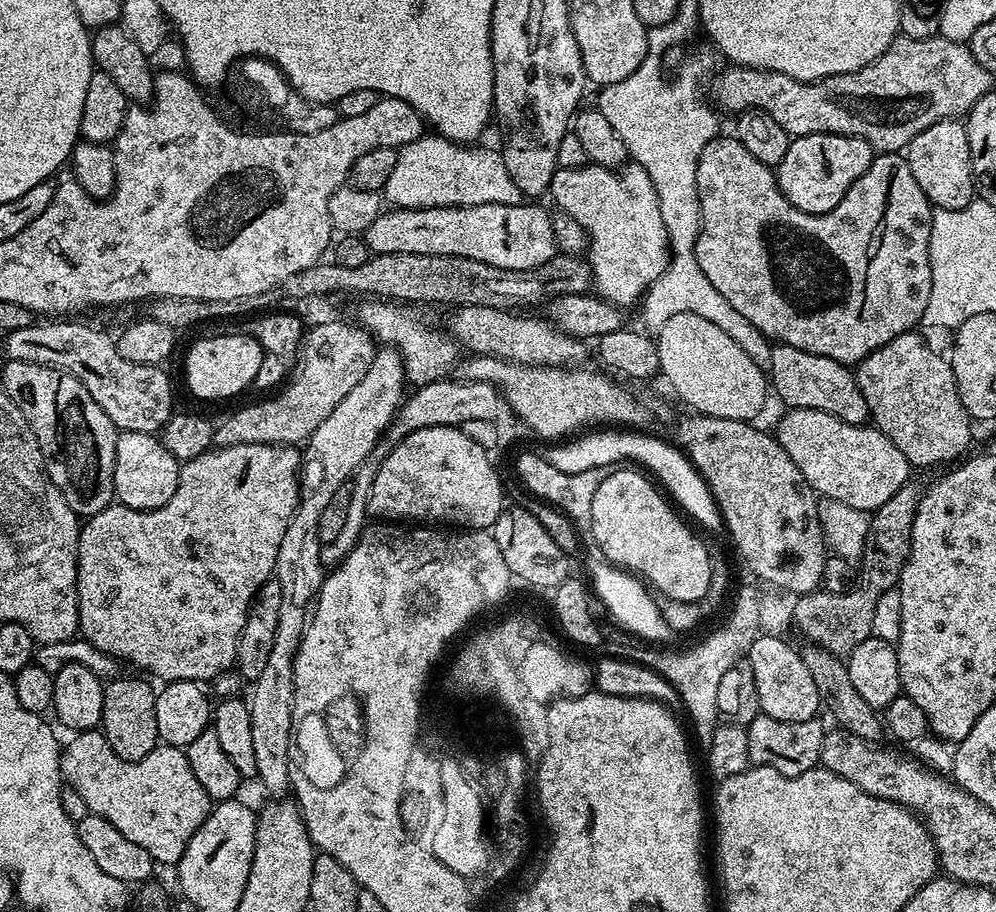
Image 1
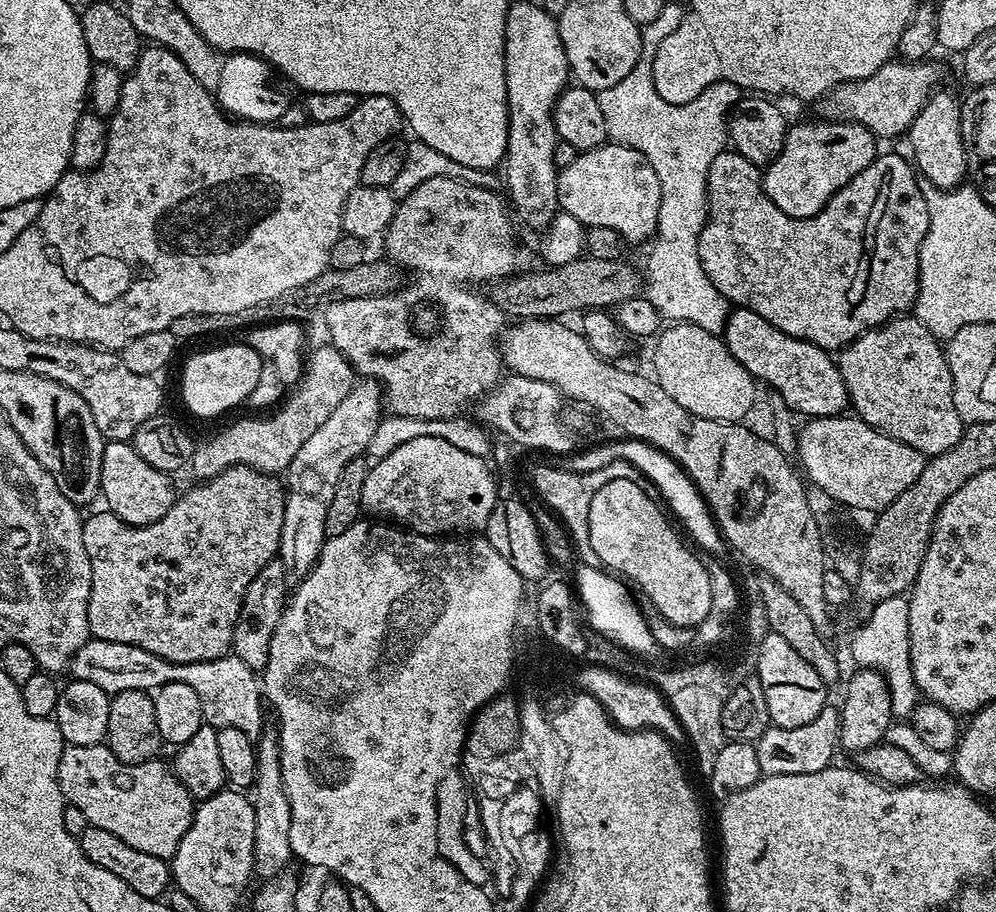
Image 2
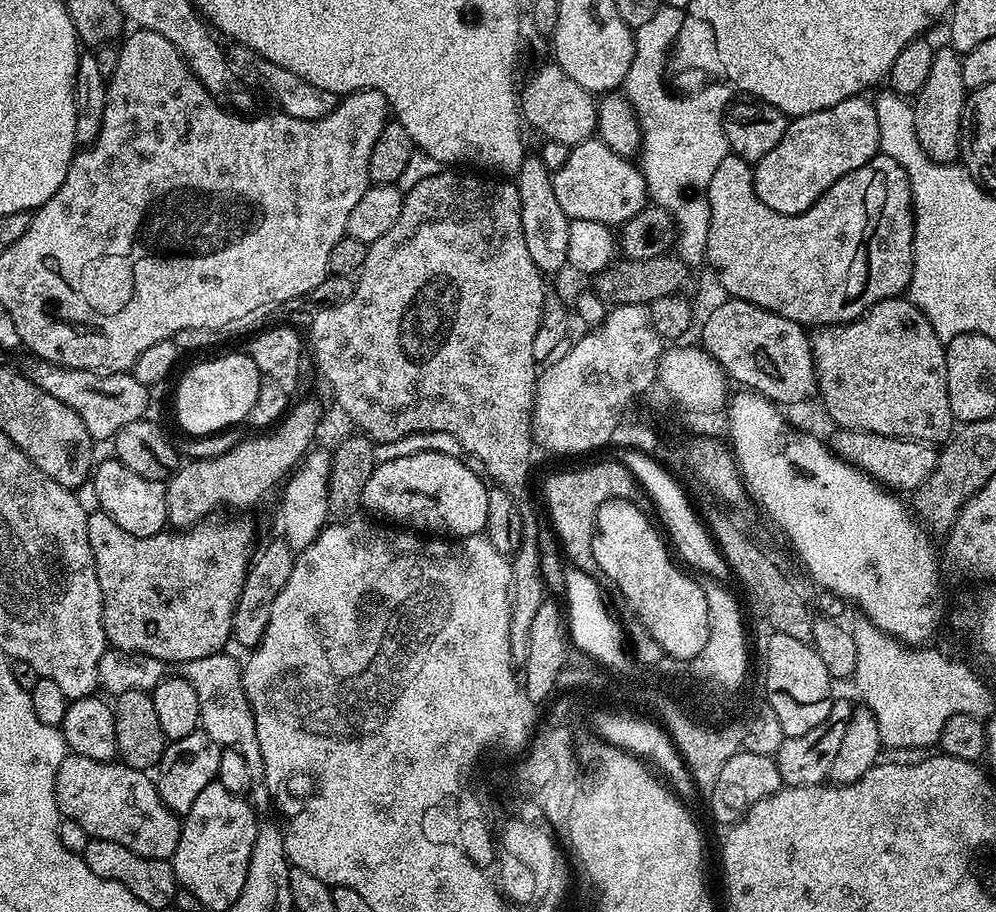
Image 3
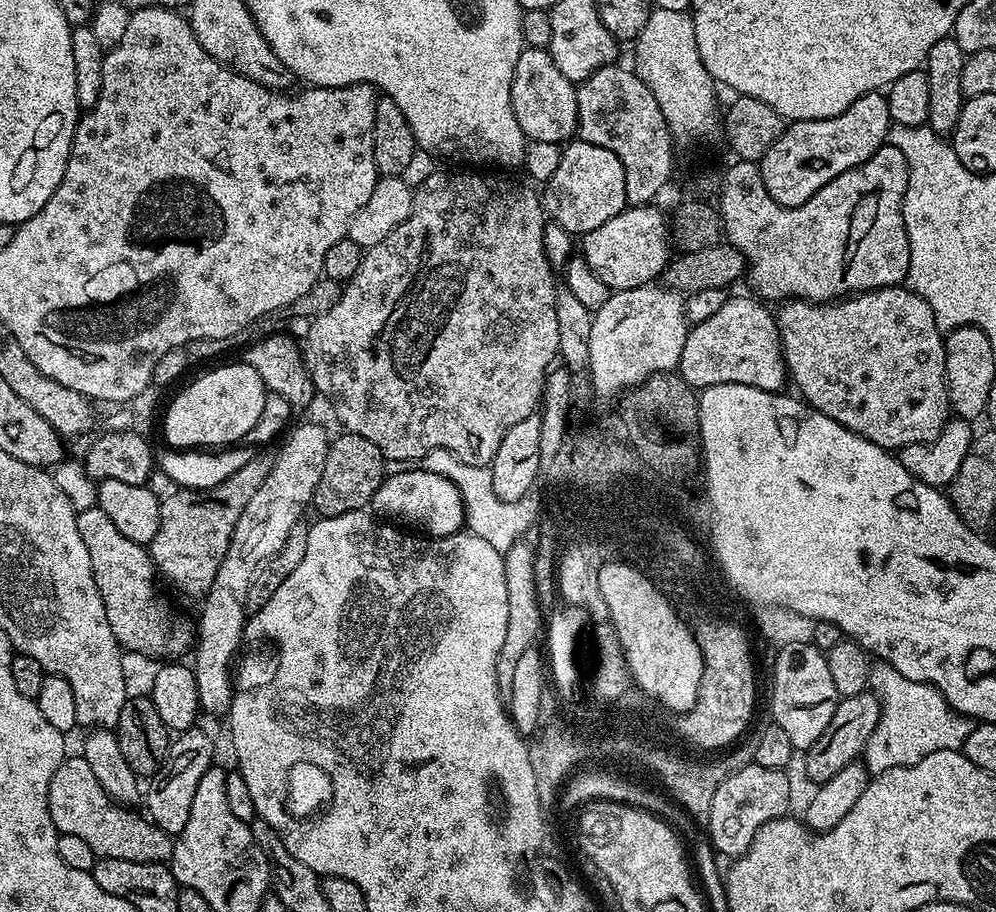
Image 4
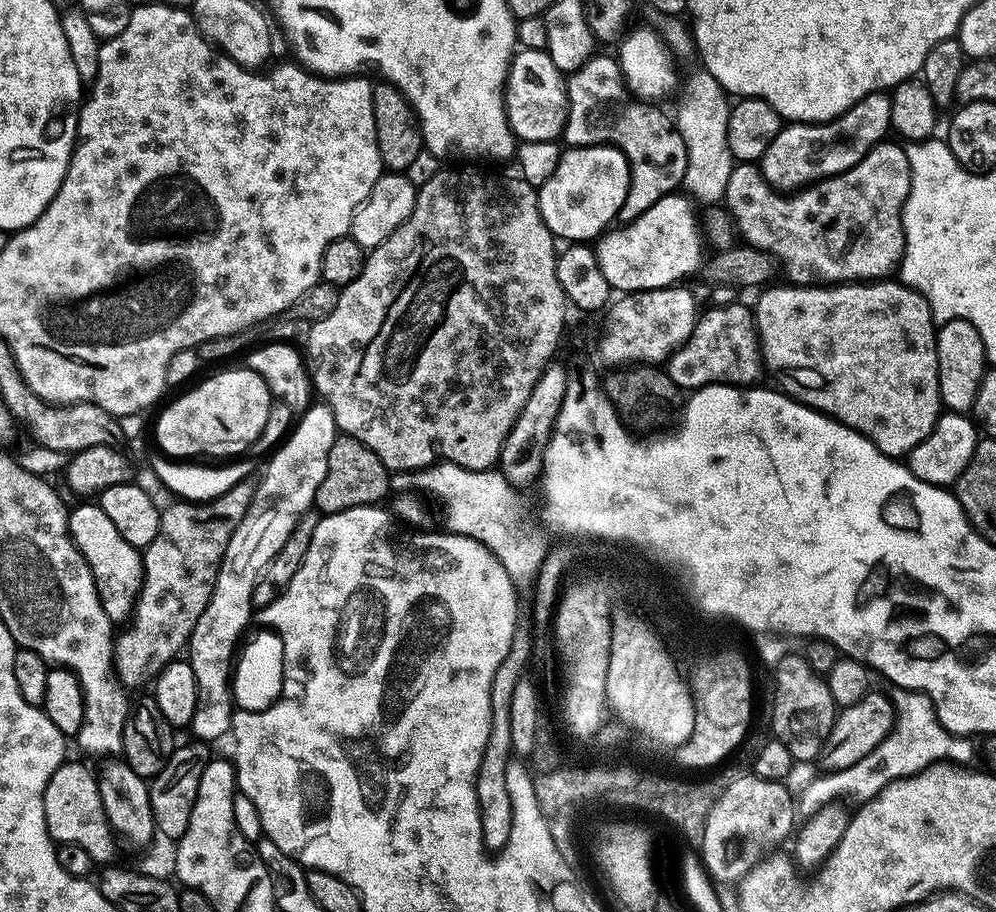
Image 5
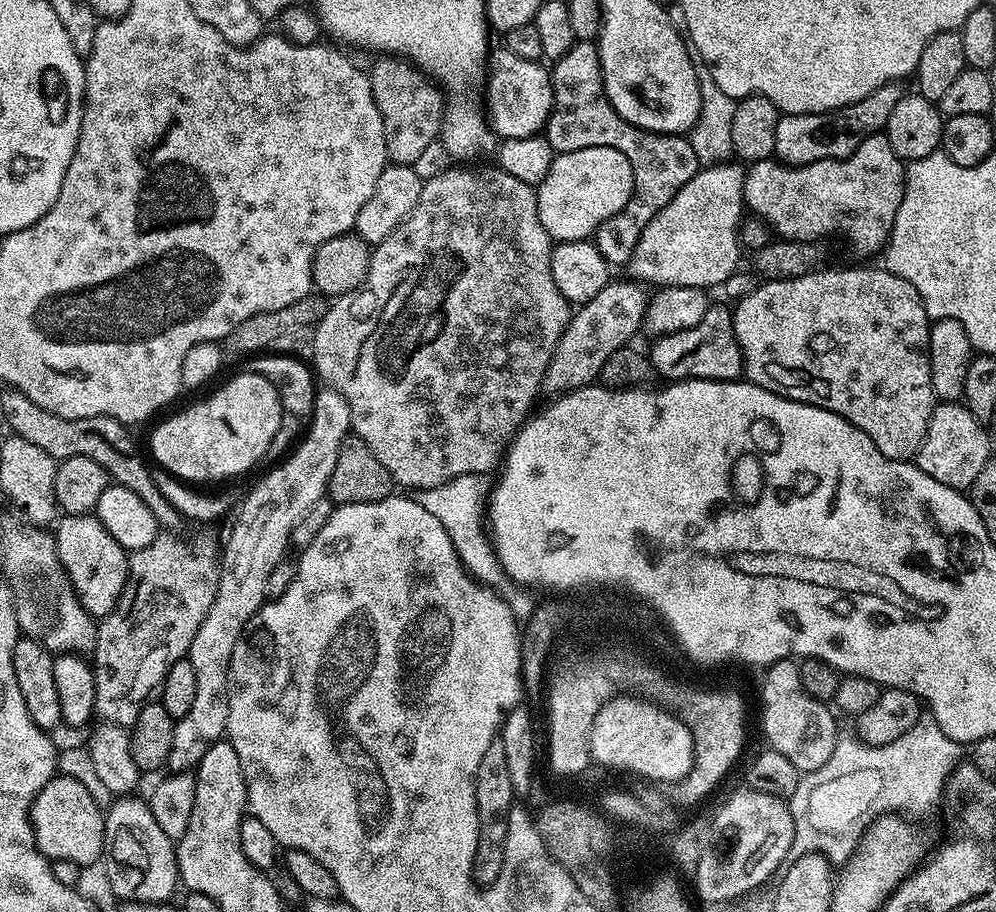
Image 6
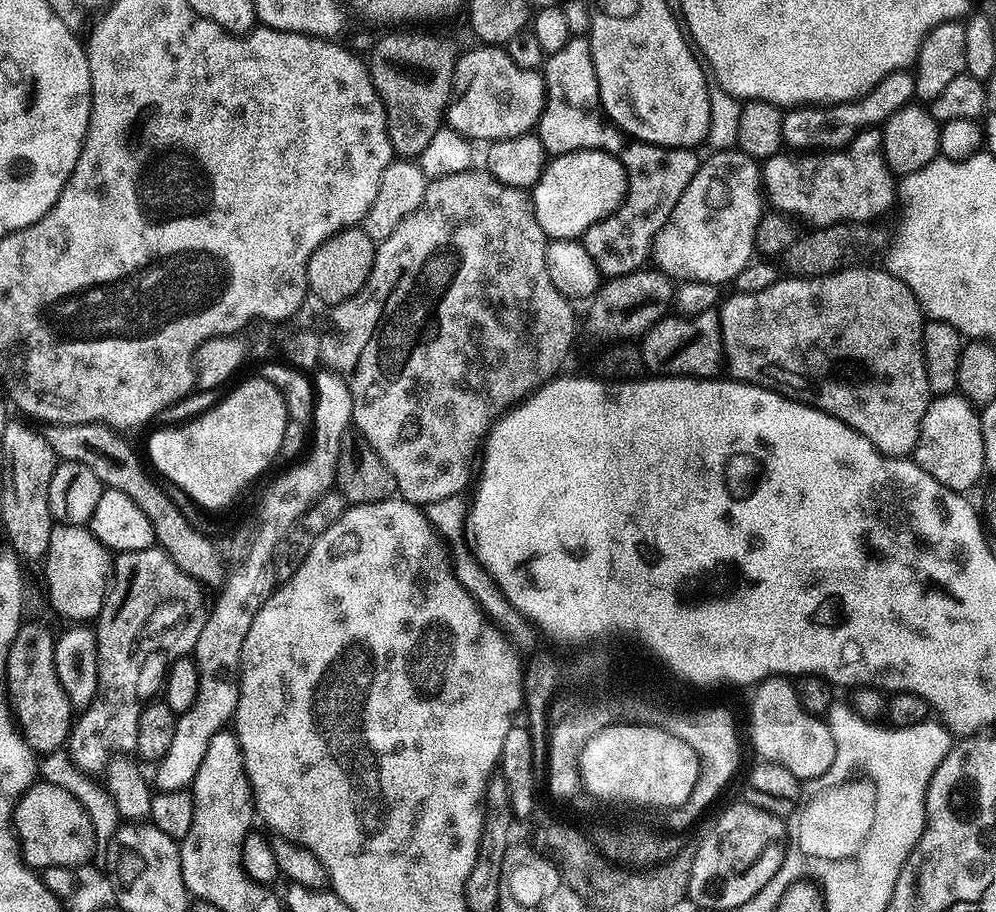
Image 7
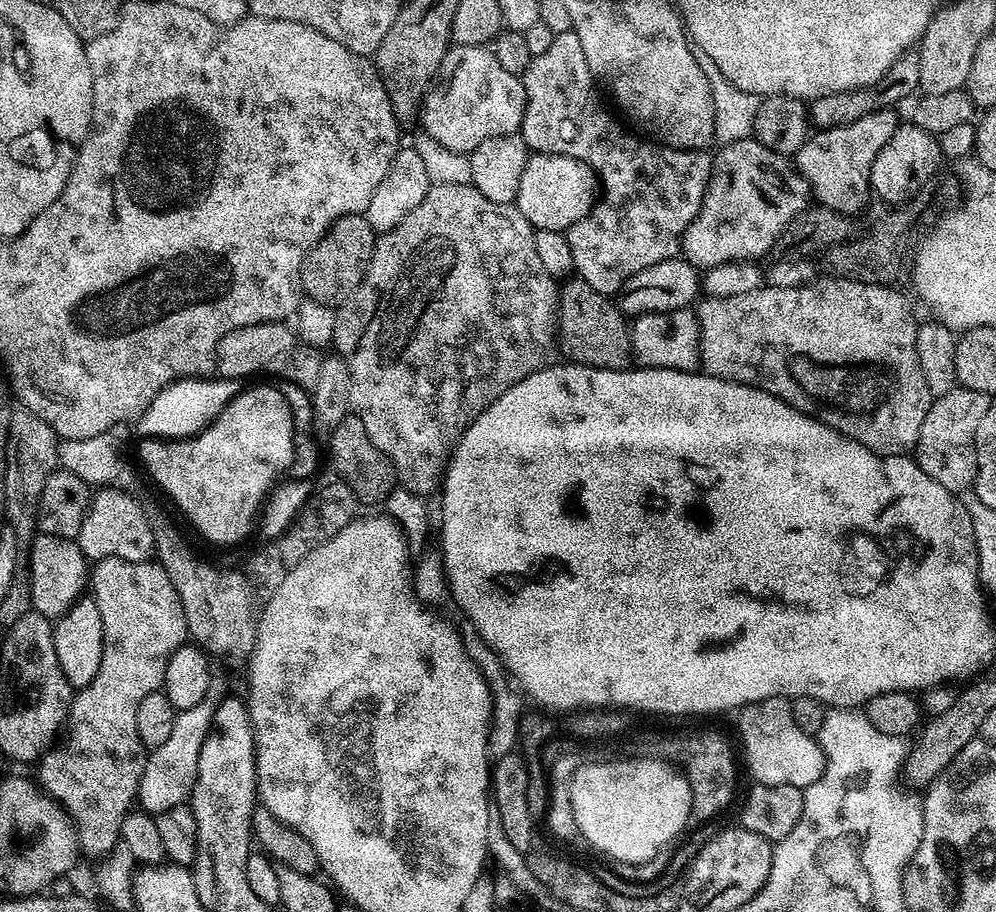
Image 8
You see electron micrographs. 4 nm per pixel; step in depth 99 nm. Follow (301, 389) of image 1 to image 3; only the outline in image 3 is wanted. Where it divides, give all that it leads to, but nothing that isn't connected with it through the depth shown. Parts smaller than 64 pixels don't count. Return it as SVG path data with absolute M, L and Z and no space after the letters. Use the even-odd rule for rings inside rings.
M304 400L301 404L293 403L290 411L271 430L252 434L249 440L220 452L217 456L208 456L205 460L192 460L181 463L166 482L166 506L168 507L168 524L176 530L187 530L194 524L209 519L211 512L216 512L225 504L228 508L246 508L256 504L276 483L279 485L308 455L313 447L312 439L320 428L320 408L312 400Z

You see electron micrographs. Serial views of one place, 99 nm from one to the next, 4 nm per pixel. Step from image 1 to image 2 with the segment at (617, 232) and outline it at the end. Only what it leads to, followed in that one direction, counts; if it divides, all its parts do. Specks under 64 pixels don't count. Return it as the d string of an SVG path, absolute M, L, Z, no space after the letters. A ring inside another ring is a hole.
M609 142L589 152L581 152L574 158L574 162L570 162L570 166L559 169L556 185L561 209L574 214L574 218L581 220L585 226L610 227L629 245L655 237L662 190L658 186L658 174L654 174L654 166L650 166L650 162L638 150Z

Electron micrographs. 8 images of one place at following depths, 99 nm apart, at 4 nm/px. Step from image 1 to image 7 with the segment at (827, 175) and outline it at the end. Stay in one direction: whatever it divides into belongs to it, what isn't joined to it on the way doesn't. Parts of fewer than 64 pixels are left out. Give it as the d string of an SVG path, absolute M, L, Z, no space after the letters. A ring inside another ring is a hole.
M901 70L886 74L878 86L867 94L846 104L831 106L792 106L784 112L782 130L785 145L792 150L835 150L846 148L865 128L883 125L899 108L913 103L916 95L916 77L911 71Z

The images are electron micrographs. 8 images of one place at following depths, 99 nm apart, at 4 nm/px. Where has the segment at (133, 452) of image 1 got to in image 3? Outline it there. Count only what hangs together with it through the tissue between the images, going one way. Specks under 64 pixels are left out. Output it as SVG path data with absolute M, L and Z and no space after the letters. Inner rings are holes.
M109 458L95 465L90 477L90 489L96 495L99 511L106 513L126 534L134 534L138 538L150 538L154 534L165 531L168 524L168 507L166 506L166 484L162 480L142 478L142 474L134 474L122 462Z

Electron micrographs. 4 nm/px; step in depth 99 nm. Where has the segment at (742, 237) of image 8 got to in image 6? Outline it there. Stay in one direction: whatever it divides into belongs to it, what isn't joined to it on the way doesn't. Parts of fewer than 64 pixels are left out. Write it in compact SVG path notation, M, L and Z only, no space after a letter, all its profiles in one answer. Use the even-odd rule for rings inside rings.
M725 162L701 167L700 171L674 194L674 198L642 230L638 246L632 251L632 259L626 265L627 275L637 282L651 286L674 288L702 288L712 290L715 284L724 286L727 279L737 271L736 263L742 255L740 225L746 216L744 202L745 169L739 163Z

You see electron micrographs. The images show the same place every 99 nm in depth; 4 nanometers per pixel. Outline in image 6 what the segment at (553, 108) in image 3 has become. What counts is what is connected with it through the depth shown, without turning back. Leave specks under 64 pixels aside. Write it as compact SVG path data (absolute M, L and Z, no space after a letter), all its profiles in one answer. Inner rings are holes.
M500 46L491 53L486 64L486 85L488 84L488 104L486 100L486 119L497 137L526 138L537 135L547 125L548 115L552 113L552 78L549 69L543 63L526 58L518 58L518 54L510 54Z

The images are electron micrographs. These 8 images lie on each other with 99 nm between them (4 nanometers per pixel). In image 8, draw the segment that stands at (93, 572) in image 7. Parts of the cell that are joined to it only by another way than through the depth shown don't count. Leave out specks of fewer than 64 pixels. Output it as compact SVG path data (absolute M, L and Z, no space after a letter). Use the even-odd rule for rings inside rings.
M37 535L31 541L30 547L32 550L26 560L31 574L30 594L33 609L49 618L66 615L75 606L77 600L85 595L86 585L90 580L88 557L75 540L57 536Z

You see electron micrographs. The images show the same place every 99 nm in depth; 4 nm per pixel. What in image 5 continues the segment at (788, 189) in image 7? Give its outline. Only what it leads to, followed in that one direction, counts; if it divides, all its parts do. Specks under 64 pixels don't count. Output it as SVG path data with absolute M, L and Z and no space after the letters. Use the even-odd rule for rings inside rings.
M881 142L876 144L862 157L859 162L850 170L839 172L837 176L828 176L824 180L817 180L815 184L809 184L791 194L785 194L766 182L766 178L760 173L759 167L752 162L740 162L735 165L730 174L730 182L726 182L726 194L723 203L726 205L729 214L736 220L736 228L741 237L745 236L747 243L754 248L761 248L771 253L782 263L782 272L789 276L791 283L796 286L831 286L845 282L872 282L877 278L884 278L888 272L899 265L900 259L904 257L904 203L910 190L910 162L908 153L899 143L888 144Z

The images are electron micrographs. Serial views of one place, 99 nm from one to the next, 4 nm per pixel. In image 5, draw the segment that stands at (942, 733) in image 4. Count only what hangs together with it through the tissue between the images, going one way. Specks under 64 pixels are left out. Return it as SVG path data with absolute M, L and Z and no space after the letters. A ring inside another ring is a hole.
M900 690L895 693L894 703L898 715L892 733L873 752L866 754L866 758L854 762L849 768L829 771L828 777L818 777L805 790L804 797L799 797L798 808L801 813L813 814L823 809L826 804L824 792L832 796L853 796L856 802L863 802L879 794L892 780L913 776L932 765L941 762L967 765L967 760L972 756L973 741L967 736L954 736L942 726L926 693Z

